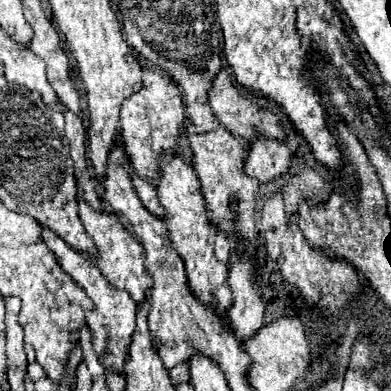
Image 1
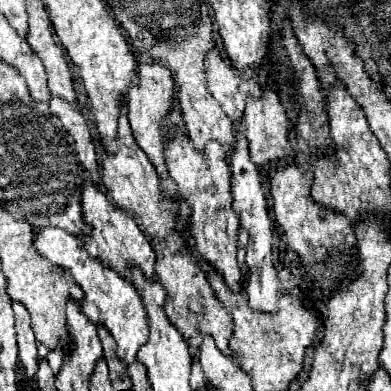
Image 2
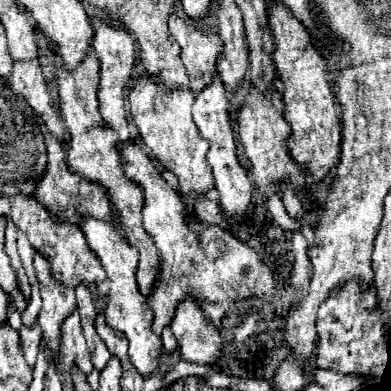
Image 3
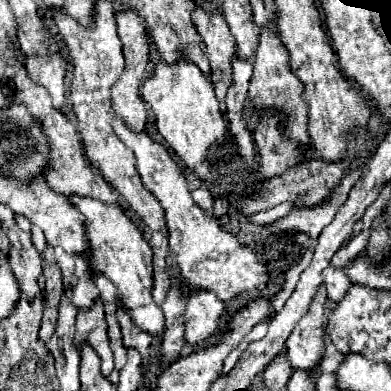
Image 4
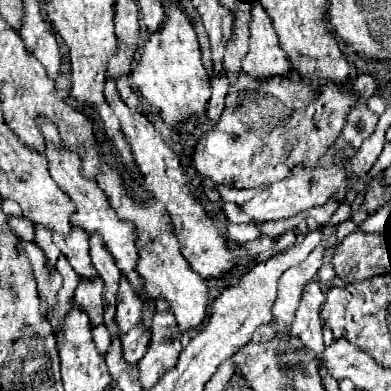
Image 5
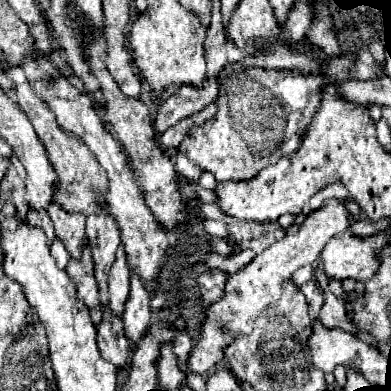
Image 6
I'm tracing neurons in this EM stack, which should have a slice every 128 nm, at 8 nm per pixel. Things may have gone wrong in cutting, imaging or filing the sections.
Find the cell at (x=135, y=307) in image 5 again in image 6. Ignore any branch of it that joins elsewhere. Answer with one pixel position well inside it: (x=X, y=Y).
(x=119, y=280)

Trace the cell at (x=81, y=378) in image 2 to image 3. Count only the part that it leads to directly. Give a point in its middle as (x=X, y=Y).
(x=57, y=303)

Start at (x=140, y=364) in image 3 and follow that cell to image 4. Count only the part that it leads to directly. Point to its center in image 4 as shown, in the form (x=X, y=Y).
(x=119, y=250)

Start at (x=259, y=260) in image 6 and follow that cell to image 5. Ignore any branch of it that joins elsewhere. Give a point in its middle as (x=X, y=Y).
(x=243, y=307)

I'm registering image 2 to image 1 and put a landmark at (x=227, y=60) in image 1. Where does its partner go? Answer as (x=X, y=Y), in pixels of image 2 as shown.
(x=236, y=70)

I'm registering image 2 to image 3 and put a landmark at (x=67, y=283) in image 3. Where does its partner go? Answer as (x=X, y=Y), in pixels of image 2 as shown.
(x=89, y=297)

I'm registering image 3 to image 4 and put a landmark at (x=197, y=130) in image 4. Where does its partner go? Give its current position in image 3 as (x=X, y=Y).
(x=172, y=115)

